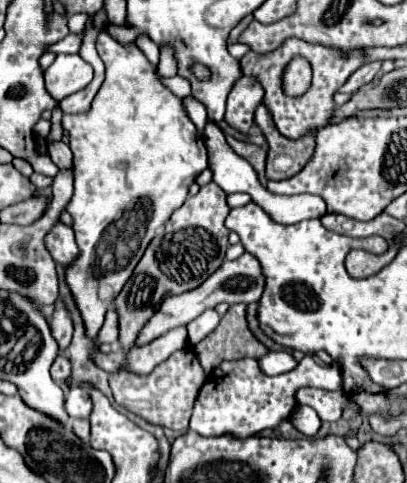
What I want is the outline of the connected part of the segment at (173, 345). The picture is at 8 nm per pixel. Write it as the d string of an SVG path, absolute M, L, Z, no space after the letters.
M179 325L143 347L131 347L129 351L117 351L107 355L99 351L95 355L95 363L107 373L129 369L137 375L147 375L153 371L153 367L163 363L169 355L183 349L185 345L187 345L187 327Z

